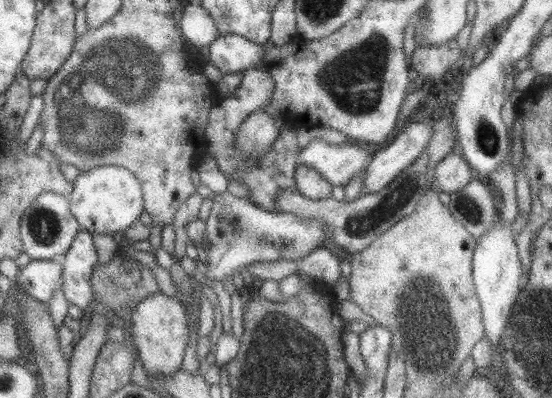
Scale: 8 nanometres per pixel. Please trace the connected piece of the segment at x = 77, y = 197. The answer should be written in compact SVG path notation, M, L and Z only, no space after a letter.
M103 165L82 173L82 177L75 182L70 201L72 212L79 219L83 230L113 236L139 226L140 217L147 209L144 197L143 183L131 169L119 165Z

